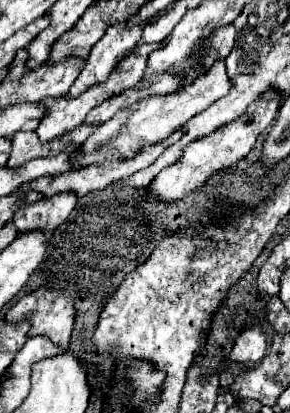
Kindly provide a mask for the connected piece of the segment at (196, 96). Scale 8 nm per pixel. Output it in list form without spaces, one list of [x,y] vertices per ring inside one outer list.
[[[218,58],[218,60],[214,60],[212,68],[206,74],[198,76],[190,86],[186,86],[178,92],[174,90],[164,96],[146,96],[144,100],[138,100],[132,106],[116,112],[112,116],[112,120],[102,124],[98,128],[98,132],[94,132],[94,136],[90,136],[90,140],[86,140],[82,144],[80,158],[72,160],[72,170],[78,170],[88,164],[104,164],[104,162],[120,158],[120,156],[122,158],[134,156],[134,152],[138,152],[140,148],[168,138],[172,132],[182,128],[192,116],[196,116],[204,108],[208,108],[218,98],[226,96],[230,92],[230,88],[232,88],[232,82],[226,74],[224,60]]]

